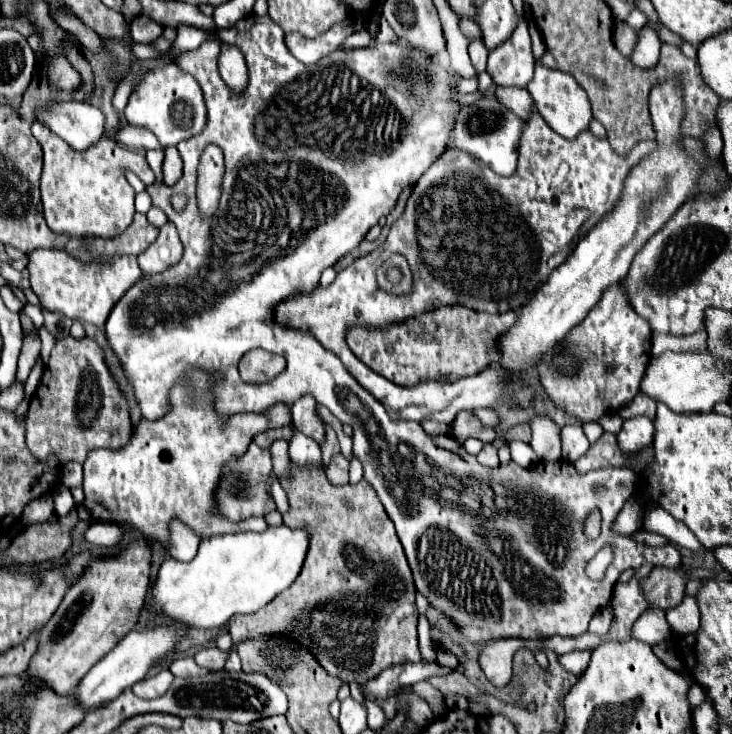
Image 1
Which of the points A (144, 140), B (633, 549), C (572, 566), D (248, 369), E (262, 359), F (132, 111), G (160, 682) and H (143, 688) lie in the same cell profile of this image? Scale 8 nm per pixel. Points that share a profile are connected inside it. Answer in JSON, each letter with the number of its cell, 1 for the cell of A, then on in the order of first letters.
{"A":1,"B":2,"C":2,"D":3,"E":3,"F":4,"G":5,"H":5}

